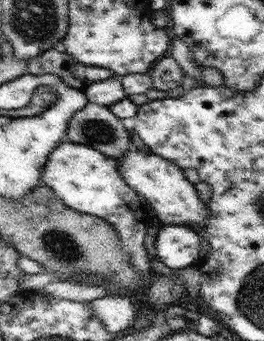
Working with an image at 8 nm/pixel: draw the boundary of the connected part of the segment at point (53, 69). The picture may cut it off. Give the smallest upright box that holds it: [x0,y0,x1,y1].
[27,48,113,91]

